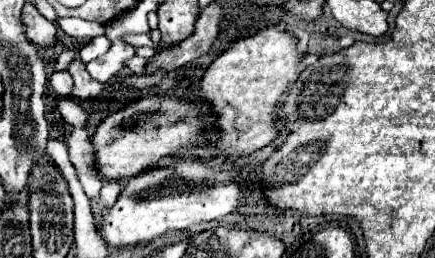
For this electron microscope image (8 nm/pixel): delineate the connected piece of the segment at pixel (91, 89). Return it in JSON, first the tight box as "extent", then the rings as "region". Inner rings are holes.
{"extent":[69,60,105,100],"region":[[[81,60],[71,62],[69,74],[71,74],[73,80],[75,80],[71,98],[77,98],[77,100],[95,100],[95,98],[101,98],[101,94],[103,94],[103,90],[105,90],[105,84],[95,82],[95,80],[89,76],[89,72],[85,70],[85,64],[83,64]]]}

